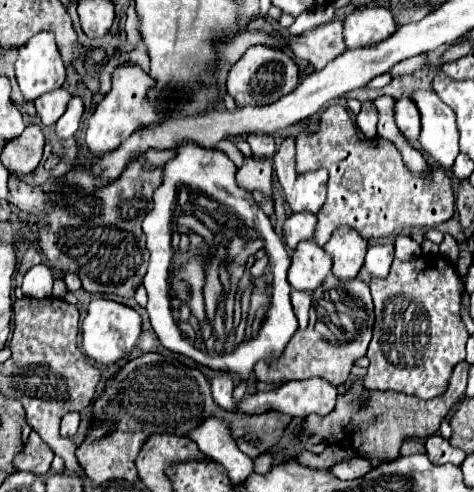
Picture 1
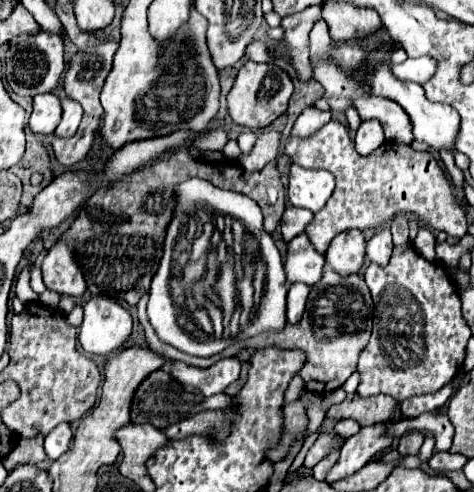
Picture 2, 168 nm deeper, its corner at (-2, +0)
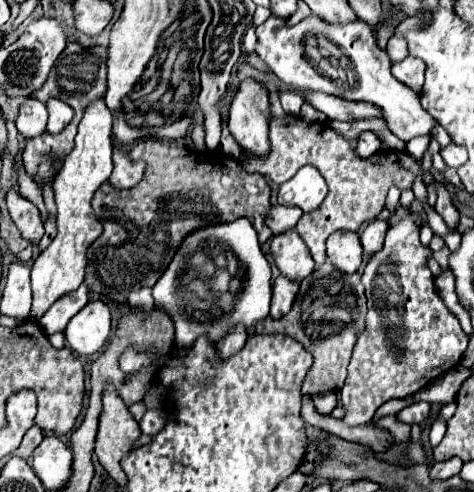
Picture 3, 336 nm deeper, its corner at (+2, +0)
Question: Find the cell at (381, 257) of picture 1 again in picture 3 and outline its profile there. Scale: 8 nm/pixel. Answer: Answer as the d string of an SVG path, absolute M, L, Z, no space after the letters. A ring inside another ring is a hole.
M374 220L366 226L366 230L360 234L360 242L362 242L366 254L372 256L372 254L382 250L386 230L388 230L388 224L384 220Z

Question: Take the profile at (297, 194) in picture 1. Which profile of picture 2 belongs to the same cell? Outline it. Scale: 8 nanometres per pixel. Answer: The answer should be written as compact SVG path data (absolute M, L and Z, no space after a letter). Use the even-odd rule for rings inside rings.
M292 164L288 180L288 198L292 206L308 208L312 212L318 212L334 192L334 176L328 170L300 168Z

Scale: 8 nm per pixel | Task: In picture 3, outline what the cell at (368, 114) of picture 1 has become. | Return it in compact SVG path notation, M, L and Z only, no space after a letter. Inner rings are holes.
M362 132L358 136L358 144L356 144L356 154L362 156L362 158L368 158L372 156L376 150L380 148L380 138L374 134L374 132Z

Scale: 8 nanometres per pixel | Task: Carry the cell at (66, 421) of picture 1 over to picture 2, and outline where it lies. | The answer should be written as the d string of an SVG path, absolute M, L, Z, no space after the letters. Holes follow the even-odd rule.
M58 424L44 440L44 452L50 460L56 460L58 456L62 456L72 440L72 430L70 424Z

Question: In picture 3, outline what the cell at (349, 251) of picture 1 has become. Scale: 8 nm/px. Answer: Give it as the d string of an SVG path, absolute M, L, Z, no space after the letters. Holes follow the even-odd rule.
M334 232L328 238L328 262L342 272L356 272L362 262L362 244L358 232Z

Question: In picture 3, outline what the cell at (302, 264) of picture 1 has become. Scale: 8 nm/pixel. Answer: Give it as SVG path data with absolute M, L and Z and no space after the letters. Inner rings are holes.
M296 230L274 236L272 240L272 258L278 270L290 280L304 280L314 272L314 260L308 252L308 246L300 240Z

